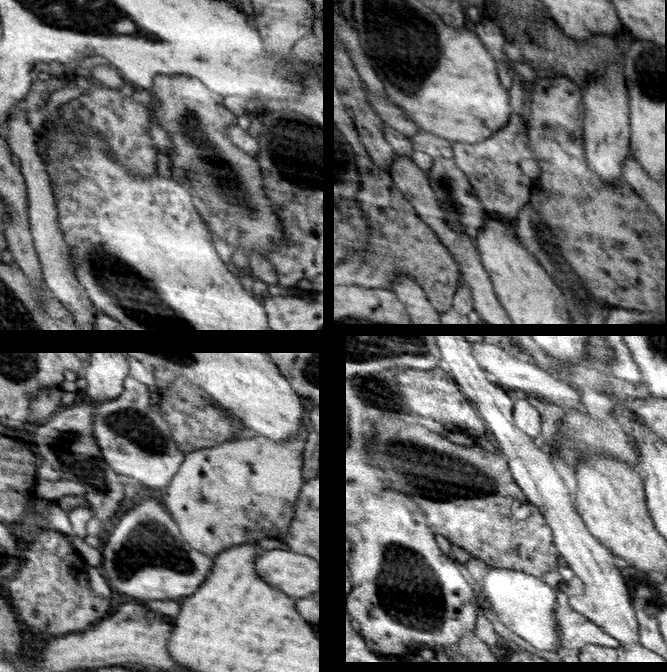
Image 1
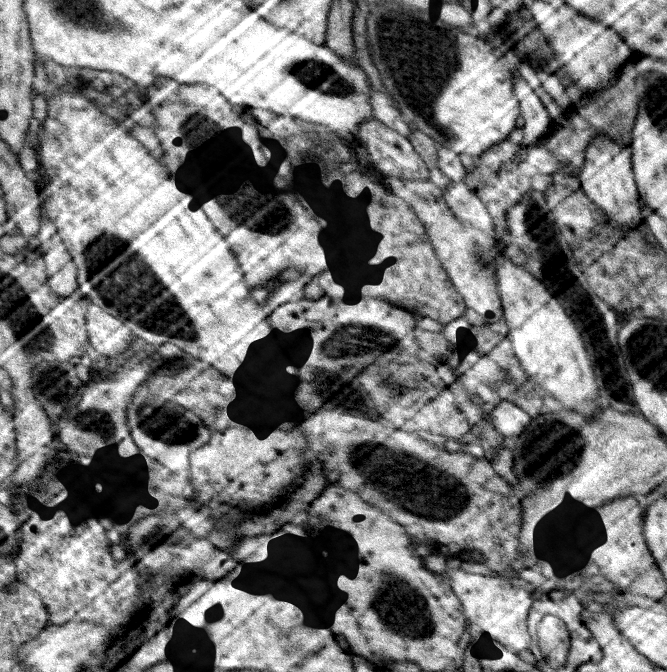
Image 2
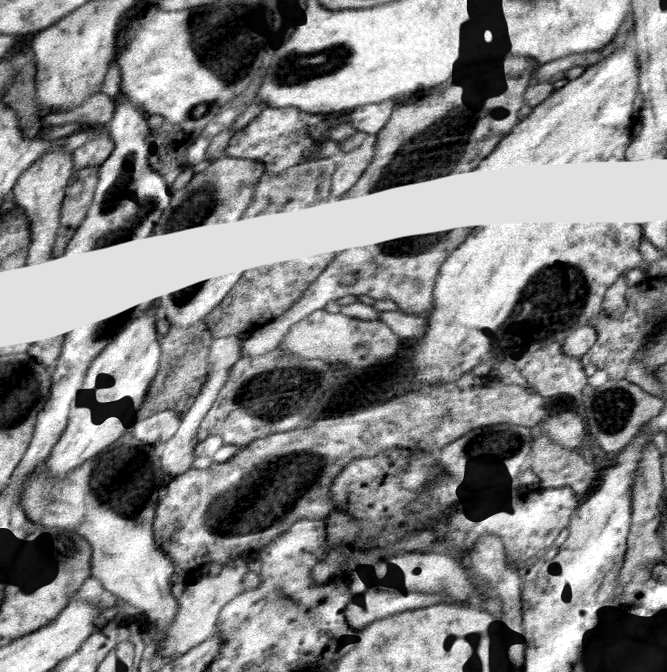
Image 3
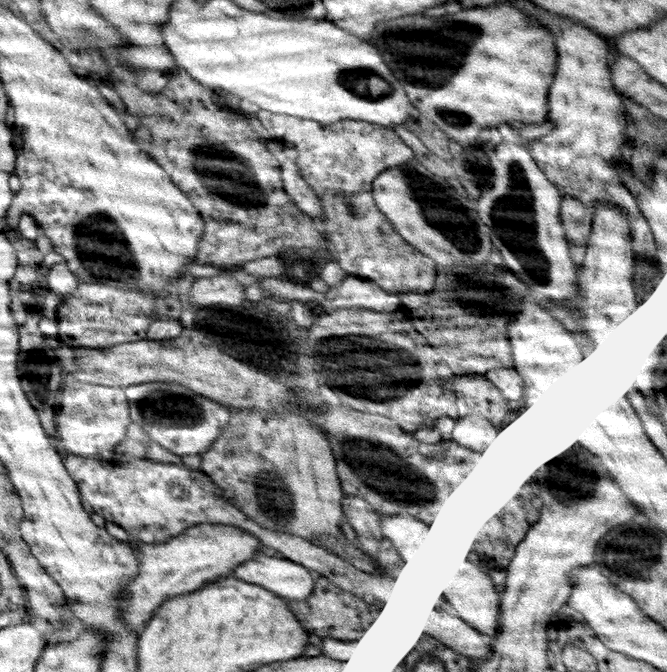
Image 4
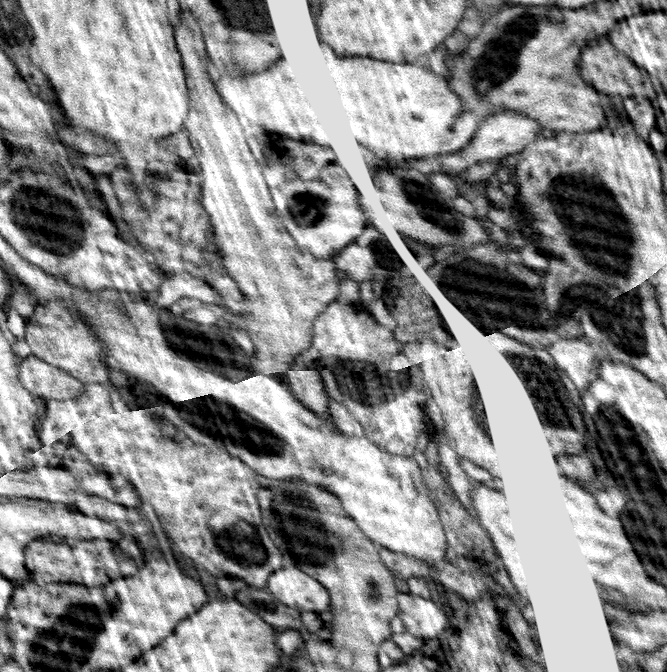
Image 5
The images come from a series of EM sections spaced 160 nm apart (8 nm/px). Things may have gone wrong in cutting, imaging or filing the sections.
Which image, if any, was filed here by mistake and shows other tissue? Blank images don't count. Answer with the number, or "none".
none

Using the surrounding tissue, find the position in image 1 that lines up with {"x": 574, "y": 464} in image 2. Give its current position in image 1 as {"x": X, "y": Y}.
{"x": 586, "y": 454}

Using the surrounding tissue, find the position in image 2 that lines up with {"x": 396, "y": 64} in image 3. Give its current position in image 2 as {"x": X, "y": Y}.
{"x": 267, "y": 82}

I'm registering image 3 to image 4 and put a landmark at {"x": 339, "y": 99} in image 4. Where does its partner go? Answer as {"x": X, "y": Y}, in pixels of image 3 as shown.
{"x": 308, "y": 88}

